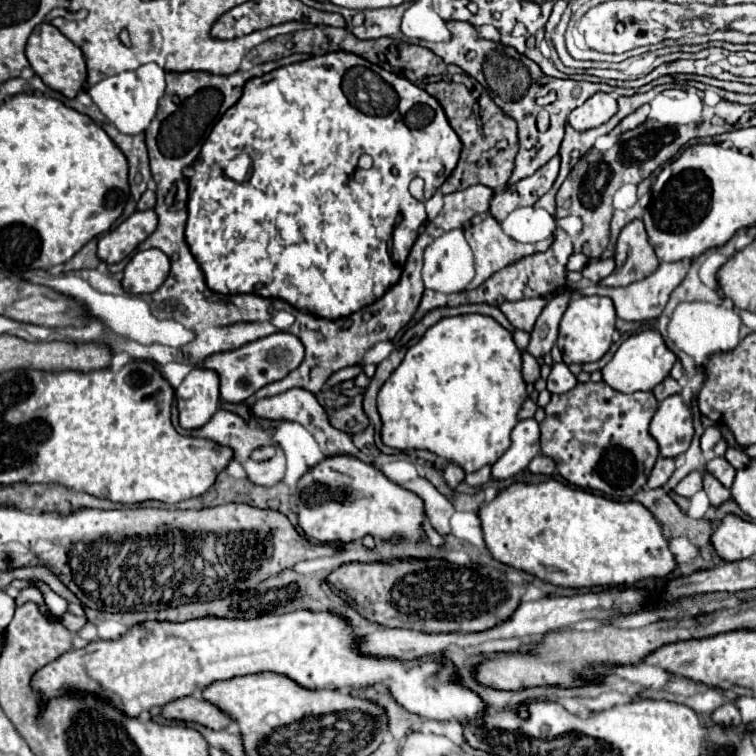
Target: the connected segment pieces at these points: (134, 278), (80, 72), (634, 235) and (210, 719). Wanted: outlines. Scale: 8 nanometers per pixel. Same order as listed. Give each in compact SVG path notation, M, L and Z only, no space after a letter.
M157 248L137 252L123 272L123 290L127 294L151 294L155 292L169 272L169 258Z
M39 24L29 42L27 42L27 60L33 68L33 72L55 92L63 94L65 98L75 98L87 84L87 62L83 58L83 52L69 40L65 38L53 24Z
M641 220L629 222L615 246L615 270L601 282L603 286L627 286L655 272L659 260L647 240L647 232Z
M185 696L179 700L173 700L171 704L165 704L161 708L161 714L167 720L179 720L179 722L195 722L211 730L223 730L231 724L231 718L225 716L219 708L205 700L197 700L193 696Z

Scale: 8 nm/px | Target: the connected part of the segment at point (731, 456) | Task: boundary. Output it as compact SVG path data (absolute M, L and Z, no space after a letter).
M729 448L727 454L725 454L725 460L733 466L733 468L747 468L747 464L751 464L751 458L747 454L743 454L741 450L735 450L735 448Z

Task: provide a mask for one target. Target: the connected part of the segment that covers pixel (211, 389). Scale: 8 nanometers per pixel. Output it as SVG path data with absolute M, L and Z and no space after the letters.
M193 368L175 394L179 424L185 430L201 428L219 410L219 378L213 370Z

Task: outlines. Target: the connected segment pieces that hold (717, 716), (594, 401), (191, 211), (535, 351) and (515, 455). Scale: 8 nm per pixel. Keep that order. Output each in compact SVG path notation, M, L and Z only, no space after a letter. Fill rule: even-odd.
M725 702L723 706L719 706L719 708L711 714L711 720L713 720L715 724L723 724L723 726L735 726L735 728L743 726L743 722L741 722L741 712L739 712L739 708L737 708L733 702Z
M605 382L577 384L565 394L553 394L545 406L545 420L541 422L541 456L551 456L557 462L557 472L573 486L603 492L615 500L631 500L645 484L651 468L659 456L657 442L649 434L649 422L657 410L653 392L623 394Z
M329 52L307 58L303 62L281 66L269 74L251 78L245 84L239 102L221 116L221 120L215 124L209 138L205 140L201 154L193 164L195 174L189 180L189 202L187 202L189 218L185 228L185 242L191 254L195 256L197 264L201 266L207 286L213 292L281 298L299 310L313 312L315 316L321 318L337 320L375 302L399 280L409 250L419 236L417 228L421 228L421 224L427 220L425 204L411 196L409 182L413 178L423 178L425 200L431 198L439 190L439 186L449 178L449 174L455 170L459 162L459 152L461 152L461 142L453 132L453 128L449 126L441 104L425 90L411 84L407 78L401 78L375 64L369 64L367 60L351 52ZM363 154L369 154L373 158L373 166L369 170L361 170L357 166Z
M565 290L563 294L555 296L541 312L541 316L537 318L537 324L531 332L531 342L527 346L527 352L535 358L541 358L545 354L549 354L549 350L553 348L555 340L557 340L557 328L559 328L559 320L567 308L567 302L571 300L571 294Z
M529 418L521 420L511 432L509 450L493 464L491 476L495 480L507 480L527 468L527 464L539 454L539 424Z

